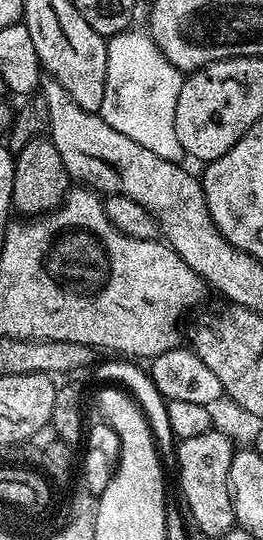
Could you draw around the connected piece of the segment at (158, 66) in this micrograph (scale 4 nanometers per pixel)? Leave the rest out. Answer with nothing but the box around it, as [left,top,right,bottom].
[98,28,185,163]

